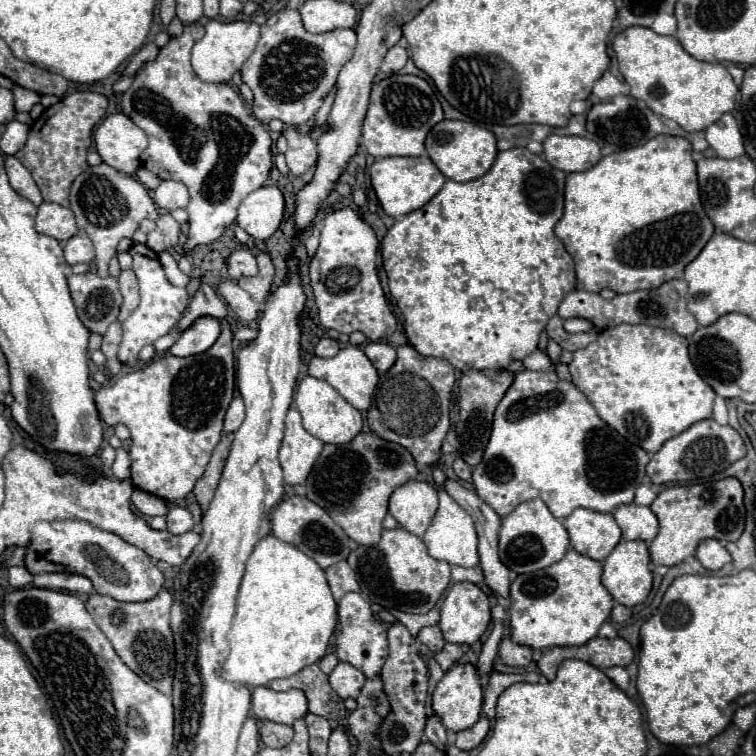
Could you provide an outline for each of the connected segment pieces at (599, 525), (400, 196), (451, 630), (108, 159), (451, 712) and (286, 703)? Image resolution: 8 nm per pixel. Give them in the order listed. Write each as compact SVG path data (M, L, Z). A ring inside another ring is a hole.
M576 509L564 521L570 545L580 555L604 561L622 539L622 531L610 513Z
M428 155L378 159L370 167L370 179L372 179L372 187L376 191L376 197L384 209L384 213L390 217L402 217L410 211L424 207L442 189L444 181L446 181Z
M456 583L440 609L440 629L448 643L476 643L490 623L488 595L474 583Z
M114 113L96 127L94 145L106 165L134 175L140 167L140 153L148 147L148 137L124 113Z
M470 663L454 665L450 671L446 671L446 675L440 679L440 683L434 689L432 709L442 719L442 725L456 733L462 729L470 729L478 721L482 711L482 699L484 699L484 693L482 693L482 683L476 667Z
M268 687L252 689L252 711L262 721L292 725L308 713L308 703L300 689L276 693Z

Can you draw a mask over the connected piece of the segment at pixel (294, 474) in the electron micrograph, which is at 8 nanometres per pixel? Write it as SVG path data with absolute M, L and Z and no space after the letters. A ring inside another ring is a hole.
M296 409L288 411L284 441L280 447L280 465L284 471L284 481L288 485L300 485L312 471L314 461L322 453L324 443L310 435L302 427L300 413Z

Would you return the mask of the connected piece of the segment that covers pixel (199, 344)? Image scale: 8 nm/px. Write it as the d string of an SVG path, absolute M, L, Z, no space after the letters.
M200 317L190 329L180 333L178 341L170 347L176 357L190 357L208 351L220 335L220 321L214 317Z

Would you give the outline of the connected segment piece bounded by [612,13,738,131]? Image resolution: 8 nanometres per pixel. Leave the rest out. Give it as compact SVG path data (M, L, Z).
M664 13L658 15L652 29L628 27L612 41L618 69L630 87L630 95L642 99L656 115L676 121L686 131L704 131L724 113L732 111L736 105L738 87L734 85L728 69L724 65L694 59L682 49L676 37L666 37L676 33L674 17Z

